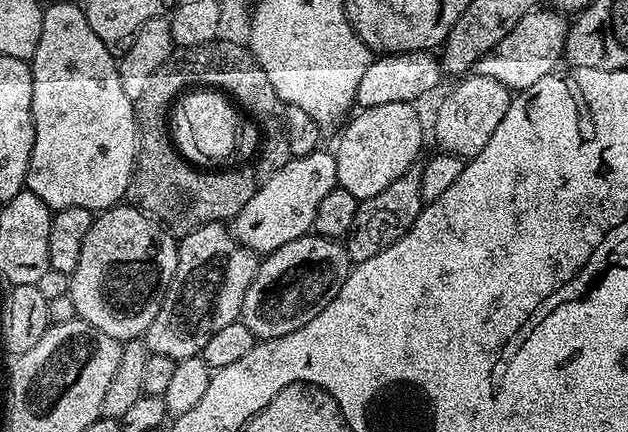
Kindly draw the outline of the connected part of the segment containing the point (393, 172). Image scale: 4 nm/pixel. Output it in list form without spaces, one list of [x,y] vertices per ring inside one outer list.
[[[411,101],[382,103],[382,107],[360,109],[357,117],[353,116],[343,126],[344,134],[334,146],[338,163],[336,184],[339,188],[350,191],[357,202],[365,201],[378,195],[378,191],[386,191],[394,179],[415,166],[412,164],[424,145],[424,121],[416,108]]]

